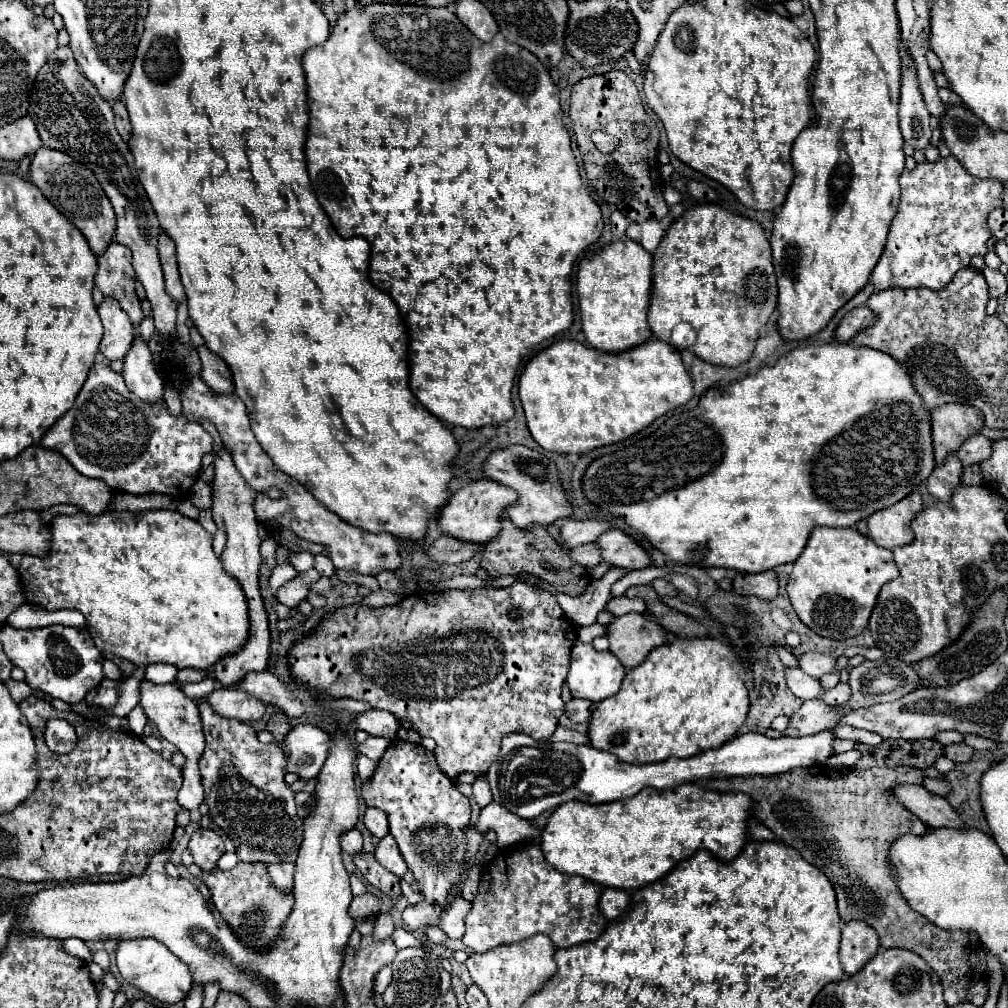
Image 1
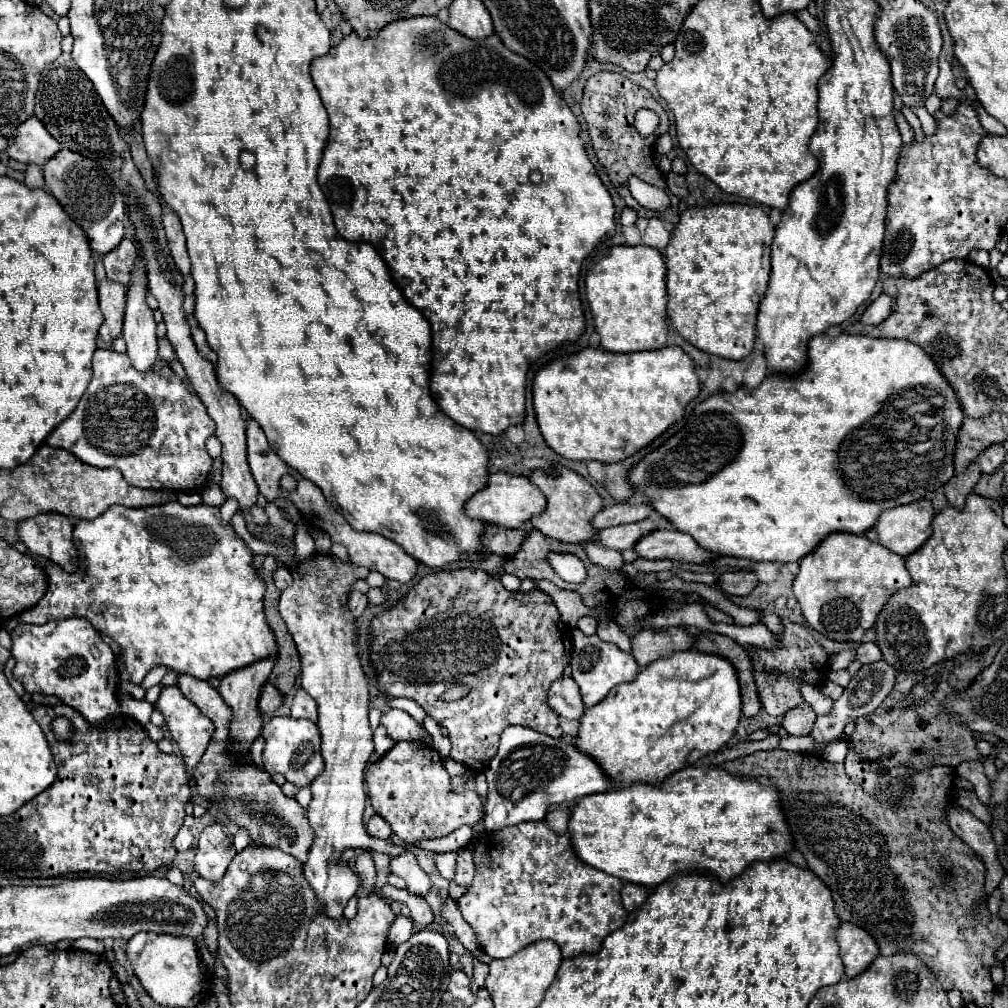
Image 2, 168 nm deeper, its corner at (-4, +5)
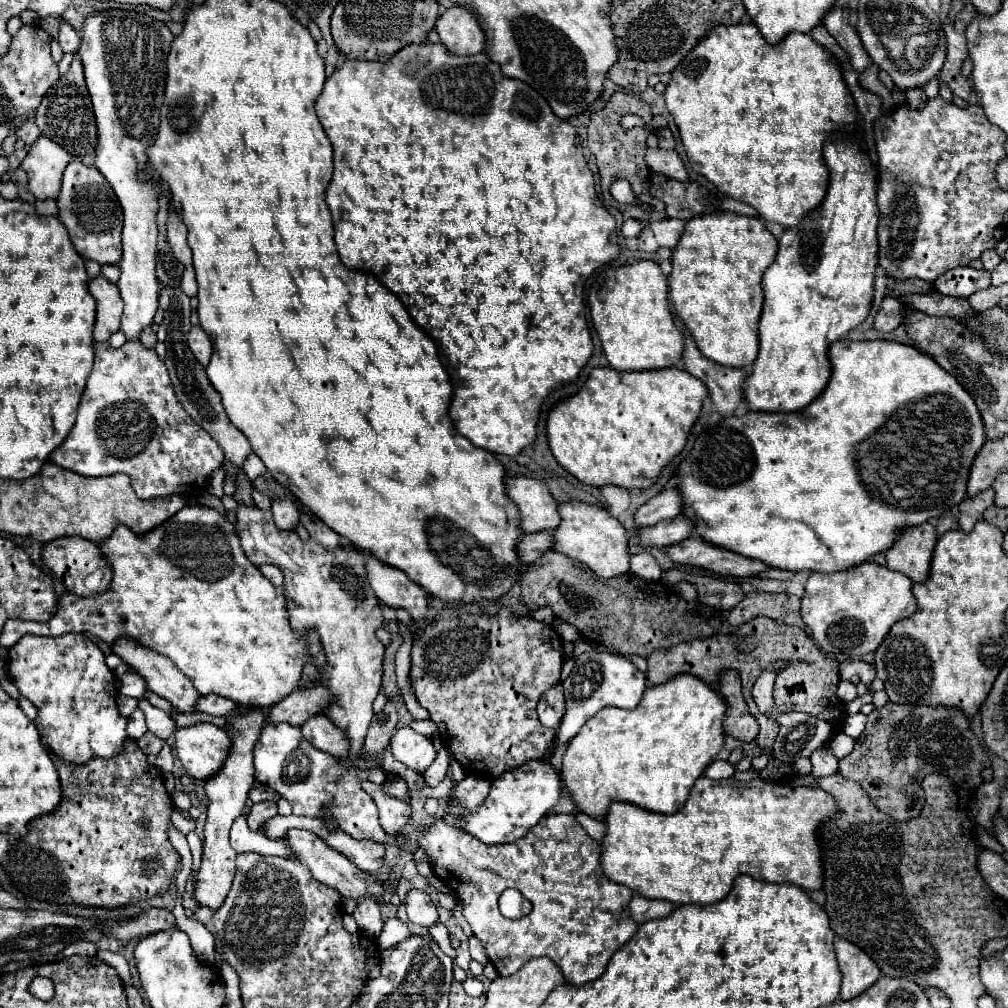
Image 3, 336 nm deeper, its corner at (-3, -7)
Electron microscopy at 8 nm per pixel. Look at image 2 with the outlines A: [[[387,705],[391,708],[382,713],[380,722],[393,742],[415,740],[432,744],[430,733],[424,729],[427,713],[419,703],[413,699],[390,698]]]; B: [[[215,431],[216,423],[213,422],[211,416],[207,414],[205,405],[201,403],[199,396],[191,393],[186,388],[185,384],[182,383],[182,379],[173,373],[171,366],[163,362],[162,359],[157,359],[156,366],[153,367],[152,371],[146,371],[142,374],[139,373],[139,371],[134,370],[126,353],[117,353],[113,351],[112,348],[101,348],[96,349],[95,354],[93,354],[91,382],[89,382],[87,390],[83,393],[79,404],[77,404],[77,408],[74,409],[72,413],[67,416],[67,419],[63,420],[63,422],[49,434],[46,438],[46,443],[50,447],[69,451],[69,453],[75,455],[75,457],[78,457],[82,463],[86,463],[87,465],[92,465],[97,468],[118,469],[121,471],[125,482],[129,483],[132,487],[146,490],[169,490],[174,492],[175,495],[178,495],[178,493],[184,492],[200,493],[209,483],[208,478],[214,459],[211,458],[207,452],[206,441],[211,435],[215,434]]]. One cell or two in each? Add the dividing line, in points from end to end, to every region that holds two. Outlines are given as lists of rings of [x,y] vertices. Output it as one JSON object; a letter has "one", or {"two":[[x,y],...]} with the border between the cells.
{"A":{"two":[[391,708],[401,708],[423,726]]},"B":"one"}

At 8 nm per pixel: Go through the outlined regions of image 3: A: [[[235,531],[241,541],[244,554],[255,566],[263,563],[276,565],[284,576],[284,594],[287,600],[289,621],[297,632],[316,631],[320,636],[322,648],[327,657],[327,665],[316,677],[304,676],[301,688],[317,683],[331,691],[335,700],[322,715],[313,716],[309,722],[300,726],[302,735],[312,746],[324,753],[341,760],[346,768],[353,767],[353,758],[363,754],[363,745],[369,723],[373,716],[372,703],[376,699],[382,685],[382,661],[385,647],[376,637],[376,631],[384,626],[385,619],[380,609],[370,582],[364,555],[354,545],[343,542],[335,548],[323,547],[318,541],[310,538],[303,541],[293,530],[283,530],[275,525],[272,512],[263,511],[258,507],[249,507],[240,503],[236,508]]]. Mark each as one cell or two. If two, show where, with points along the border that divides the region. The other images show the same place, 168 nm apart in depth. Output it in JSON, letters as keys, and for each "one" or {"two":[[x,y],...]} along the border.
{"A":{"two":[[322,714],[336,724],[347,736],[350,757],[341,760]]}}

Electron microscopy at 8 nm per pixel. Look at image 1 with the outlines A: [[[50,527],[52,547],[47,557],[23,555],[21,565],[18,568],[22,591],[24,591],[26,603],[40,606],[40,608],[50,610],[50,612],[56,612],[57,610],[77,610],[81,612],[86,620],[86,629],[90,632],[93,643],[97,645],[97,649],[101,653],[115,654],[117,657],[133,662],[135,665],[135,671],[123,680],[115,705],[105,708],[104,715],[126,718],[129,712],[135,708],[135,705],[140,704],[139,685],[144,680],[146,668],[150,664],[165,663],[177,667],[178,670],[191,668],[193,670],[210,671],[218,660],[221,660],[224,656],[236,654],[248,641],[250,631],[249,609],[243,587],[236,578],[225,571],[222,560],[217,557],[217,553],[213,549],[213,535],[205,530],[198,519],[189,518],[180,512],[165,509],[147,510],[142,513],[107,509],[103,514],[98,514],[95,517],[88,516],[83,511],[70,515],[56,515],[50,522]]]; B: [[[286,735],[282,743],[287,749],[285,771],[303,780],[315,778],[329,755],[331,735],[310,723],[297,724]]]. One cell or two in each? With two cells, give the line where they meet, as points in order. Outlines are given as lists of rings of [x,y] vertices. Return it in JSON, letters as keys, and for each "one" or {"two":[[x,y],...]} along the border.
{"A":"one","B":"one"}

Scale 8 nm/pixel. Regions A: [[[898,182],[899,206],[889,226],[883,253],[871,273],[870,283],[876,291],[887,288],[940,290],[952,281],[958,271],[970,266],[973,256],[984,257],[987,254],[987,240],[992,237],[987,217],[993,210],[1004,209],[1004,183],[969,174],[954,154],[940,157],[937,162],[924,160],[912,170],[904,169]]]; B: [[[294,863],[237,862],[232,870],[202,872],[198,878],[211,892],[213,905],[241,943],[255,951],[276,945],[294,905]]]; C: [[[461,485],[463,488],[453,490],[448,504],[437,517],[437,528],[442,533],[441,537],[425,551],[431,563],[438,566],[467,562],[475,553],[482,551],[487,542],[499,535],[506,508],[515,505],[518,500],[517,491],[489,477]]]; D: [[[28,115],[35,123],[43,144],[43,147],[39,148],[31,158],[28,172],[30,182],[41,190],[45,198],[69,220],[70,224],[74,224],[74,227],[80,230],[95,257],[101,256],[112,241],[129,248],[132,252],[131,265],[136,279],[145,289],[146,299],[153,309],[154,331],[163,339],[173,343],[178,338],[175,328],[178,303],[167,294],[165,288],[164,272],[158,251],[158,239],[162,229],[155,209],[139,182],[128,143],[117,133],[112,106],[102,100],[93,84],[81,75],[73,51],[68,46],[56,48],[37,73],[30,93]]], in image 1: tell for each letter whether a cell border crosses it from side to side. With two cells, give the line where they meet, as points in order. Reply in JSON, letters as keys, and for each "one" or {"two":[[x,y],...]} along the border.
{"A":"one","B":{"two":[[268,864],[266,867],[267,875],[272,883],[281,890],[291,891]]},"C":{"two":[[442,534],[445,533],[458,539],[484,544]]},"D":{"two":[[43,146],[59,149],[70,155],[95,176],[115,214],[114,240]]}}

